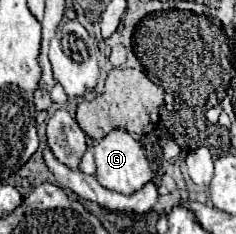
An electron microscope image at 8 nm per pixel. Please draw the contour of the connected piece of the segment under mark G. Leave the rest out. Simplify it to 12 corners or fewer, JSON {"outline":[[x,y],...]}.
{"outline":[[114,129],[94,145],[102,187],[132,195],[154,173],[140,143]]}

